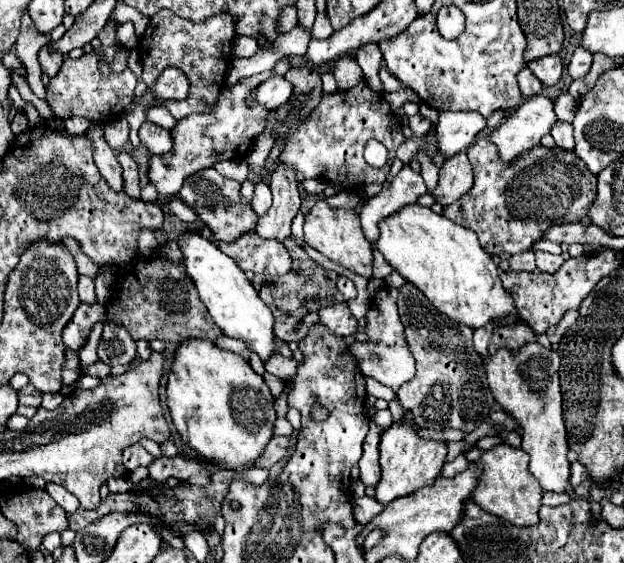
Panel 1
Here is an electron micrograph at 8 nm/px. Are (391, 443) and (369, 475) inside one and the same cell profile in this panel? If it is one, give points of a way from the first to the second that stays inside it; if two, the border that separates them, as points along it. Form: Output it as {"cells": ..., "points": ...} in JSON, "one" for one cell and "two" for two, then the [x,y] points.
{"cells":"two","points":[[375,487],[381,478],[379,445],[387,427]]}

